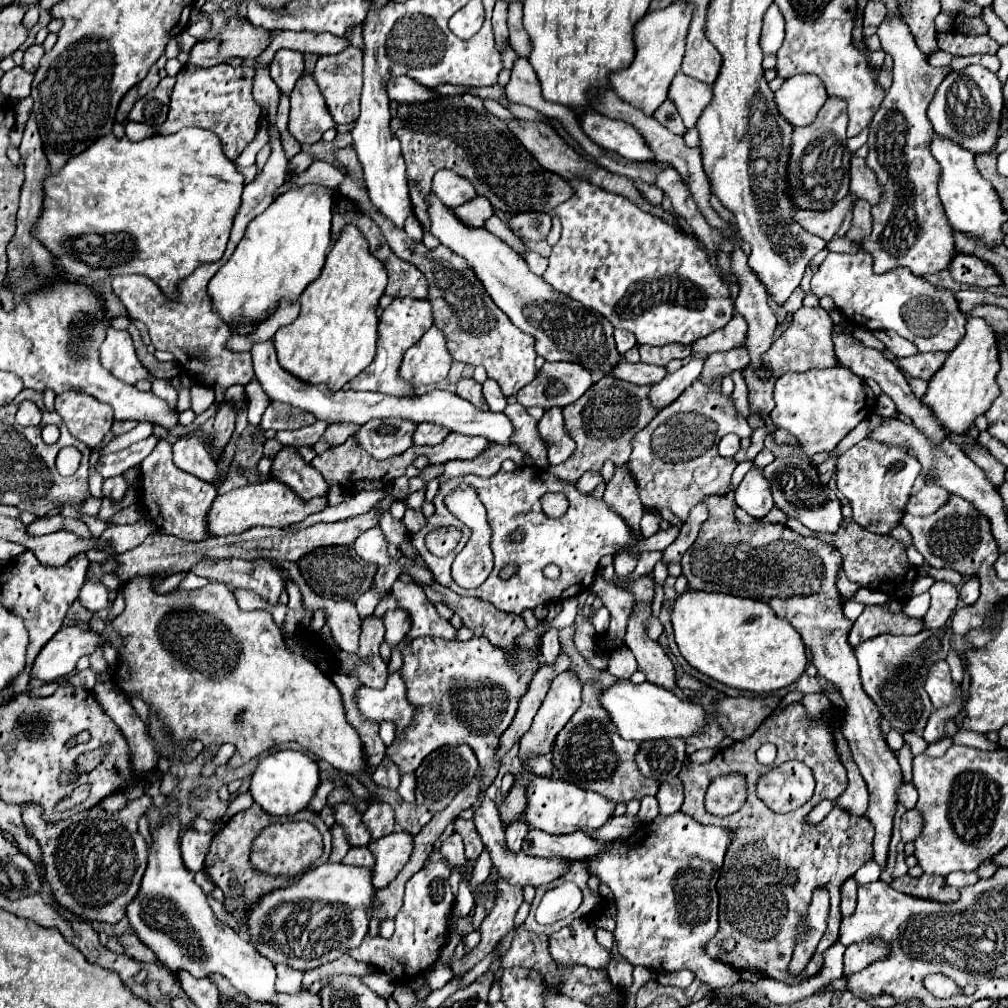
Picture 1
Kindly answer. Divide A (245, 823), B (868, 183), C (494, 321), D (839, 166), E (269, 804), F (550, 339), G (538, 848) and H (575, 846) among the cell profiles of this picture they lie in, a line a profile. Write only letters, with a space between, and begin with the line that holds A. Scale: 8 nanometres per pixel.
A
B
C
D
E
F
G H

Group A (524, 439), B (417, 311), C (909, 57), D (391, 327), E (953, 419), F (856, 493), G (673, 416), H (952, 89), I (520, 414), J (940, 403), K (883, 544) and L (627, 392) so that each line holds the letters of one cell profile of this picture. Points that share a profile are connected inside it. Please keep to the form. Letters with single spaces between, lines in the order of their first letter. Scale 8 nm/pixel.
A I
B D
C
E J
F
G
H
K
L

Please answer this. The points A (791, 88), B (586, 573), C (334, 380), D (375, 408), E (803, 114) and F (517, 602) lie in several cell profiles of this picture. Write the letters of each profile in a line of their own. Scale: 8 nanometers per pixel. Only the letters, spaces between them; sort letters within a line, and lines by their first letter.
A E
B F
C
D

